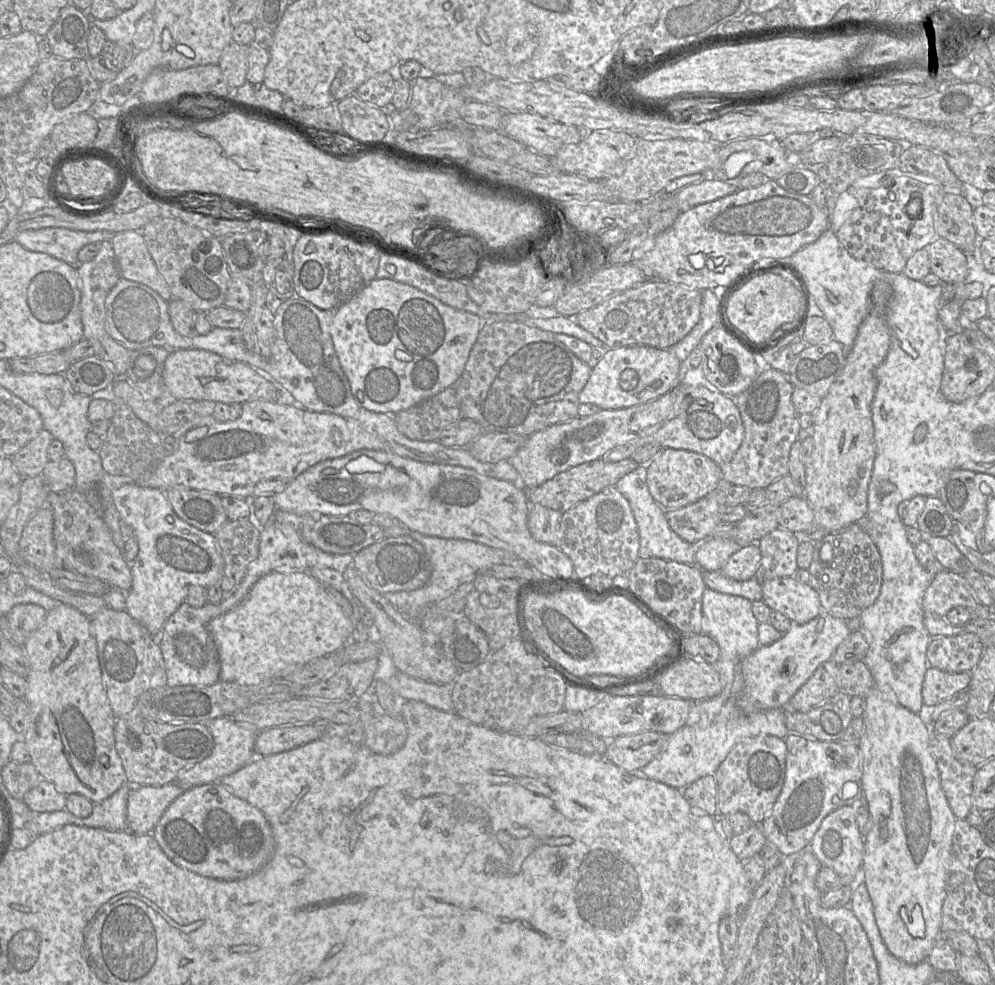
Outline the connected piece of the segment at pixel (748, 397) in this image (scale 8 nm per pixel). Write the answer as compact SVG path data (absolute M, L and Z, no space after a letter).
M758 358L761 372L751 385L734 397L745 428L743 441L730 461L718 465L727 482L751 489L766 489L775 480L789 473L791 446L800 431L799 416L792 403L794 386L784 373L771 368Z

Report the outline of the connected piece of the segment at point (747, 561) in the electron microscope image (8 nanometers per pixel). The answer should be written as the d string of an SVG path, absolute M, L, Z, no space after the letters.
M758 543L740 548L726 562L721 572L734 580L746 581L756 576L761 561Z

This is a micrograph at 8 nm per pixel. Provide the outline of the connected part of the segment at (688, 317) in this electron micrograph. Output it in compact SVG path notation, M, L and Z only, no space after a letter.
M660 279L645 282L577 314L576 324L599 339L605 348L650 346L667 349L698 324L702 290L689 289Z

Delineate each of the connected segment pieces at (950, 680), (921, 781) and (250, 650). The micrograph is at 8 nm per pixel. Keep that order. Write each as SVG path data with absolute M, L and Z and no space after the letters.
M928 667L922 687L923 704L932 708L943 700L965 690L971 682L968 672L949 673L934 667Z
M874 687L865 697L866 708L863 713L864 732L859 742L862 752L862 786L863 795L868 804L868 810L872 818L872 828L865 838L862 869L864 871L865 884L873 904L875 921L881 937L889 952L897 959L915 965L927 960L931 949L940 938L942 921L942 906L946 897L946 885L949 878L951 865L952 838L957 818L952 812L940 782L939 770L936 760L931 752L931 728L920 717L907 708L898 704L891 695L886 695Z
M273 571L262 576L238 606L212 619L208 630L218 649L221 664L219 681L259 685L285 677L299 666L342 649L350 642L353 628L342 608L308 572Z

